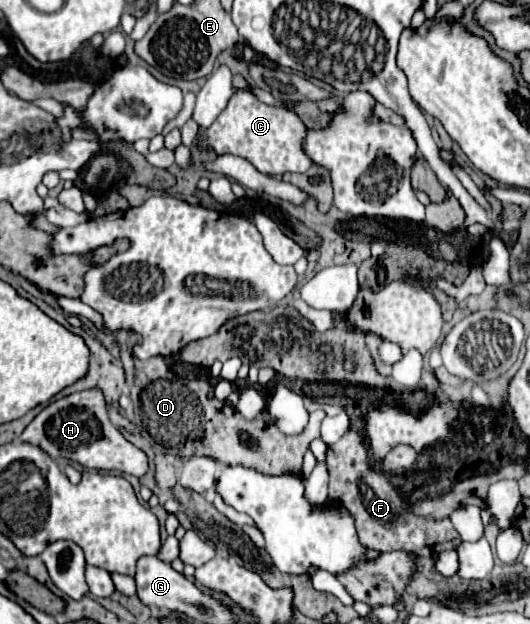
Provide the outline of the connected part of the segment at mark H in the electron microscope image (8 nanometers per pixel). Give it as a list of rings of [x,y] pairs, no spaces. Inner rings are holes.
[[[99,389],[71,393],[59,401],[53,401],[25,427],[19,439],[23,443],[31,443],[43,449],[53,459],[67,457],[87,469],[105,469],[105,471],[117,469],[135,477],[141,477],[147,471],[145,453],[139,451],[135,445],[131,445],[129,441],[125,441],[119,429],[115,429],[113,423],[109,421],[105,399],[99,393]]]

